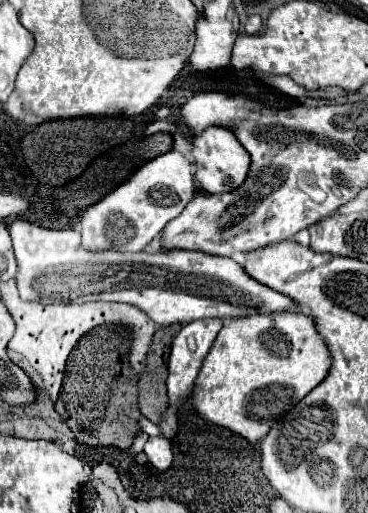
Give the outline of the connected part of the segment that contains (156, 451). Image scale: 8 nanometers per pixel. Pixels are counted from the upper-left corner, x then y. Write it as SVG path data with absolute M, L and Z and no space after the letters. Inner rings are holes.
M155 436L149 438L143 446L143 452L149 460L151 466L155 466L159 472L167 470L173 462L173 452L171 452L171 440L163 438L163 436Z

